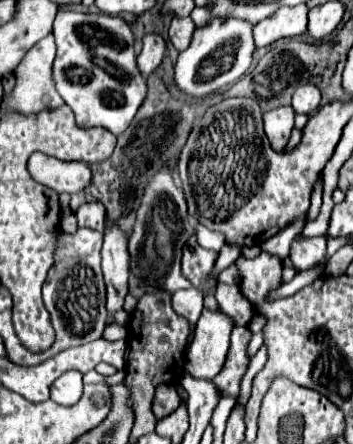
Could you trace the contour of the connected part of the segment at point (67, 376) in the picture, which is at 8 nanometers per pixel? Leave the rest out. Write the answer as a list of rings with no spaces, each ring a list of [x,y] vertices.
[[[66,371],[54,381],[50,389],[50,399],[60,405],[74,405],[80,397],[82,397],[82,373],[78,371]]]

